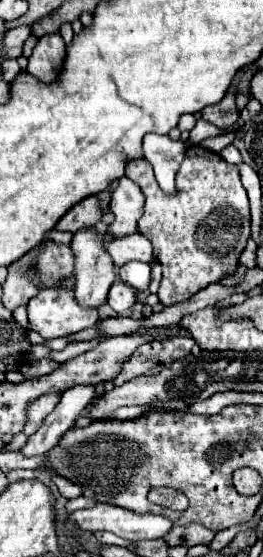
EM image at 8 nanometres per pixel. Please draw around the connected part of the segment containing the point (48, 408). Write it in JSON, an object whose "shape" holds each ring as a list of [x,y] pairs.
{"shape":[[[52,393],[35,399],[28,409],[28,419],[23,433],[27,436],[34,434],[40,428],[46,416],[53,411],[59,400],[60,397],[56,397]]]}

